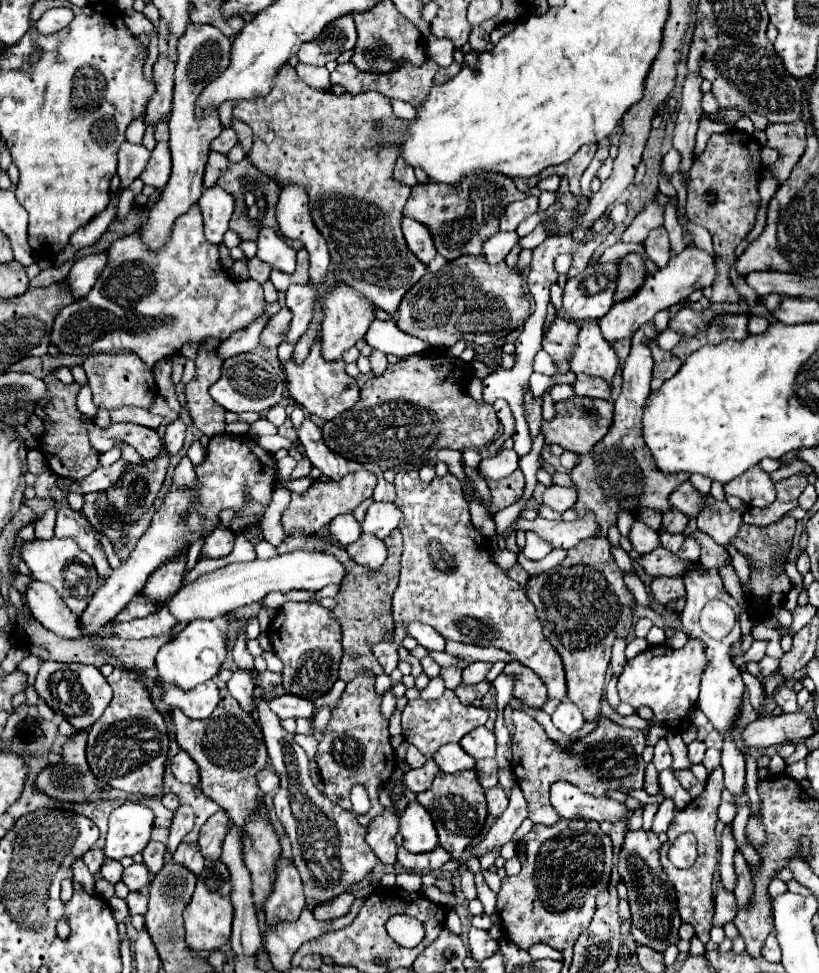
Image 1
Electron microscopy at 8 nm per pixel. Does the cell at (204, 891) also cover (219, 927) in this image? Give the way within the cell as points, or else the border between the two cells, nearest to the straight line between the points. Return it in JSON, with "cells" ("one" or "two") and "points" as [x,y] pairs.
{"cells":"one","points":[[216,928]]}

